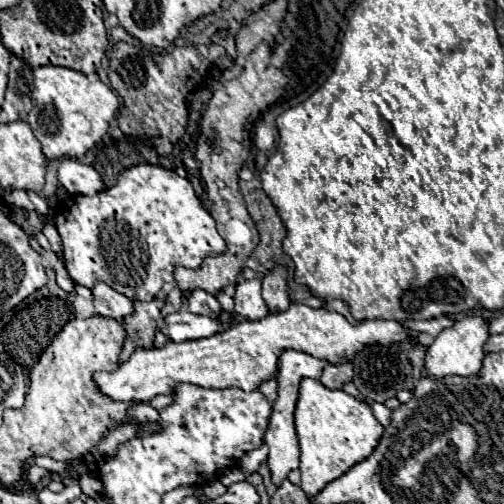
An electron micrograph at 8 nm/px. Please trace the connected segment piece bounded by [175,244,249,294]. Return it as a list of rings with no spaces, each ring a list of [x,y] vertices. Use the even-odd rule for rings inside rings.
[[[227,244],[227,252],[221,256],[221,260],[205,260],[197,270],[189,270],[183,266],[177,266],[175,280],[183,294],[203,288],[211,294],[225,288],[227,284],[237,284],[239,272],[249,256],[249,250],[243,246]]]

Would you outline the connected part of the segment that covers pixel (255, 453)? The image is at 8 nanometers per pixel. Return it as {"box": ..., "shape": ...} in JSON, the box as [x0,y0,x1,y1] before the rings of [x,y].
{"box":[239,444,267,474],"shape":[[[261,444],[257,450],[251,450],[249,454],[245,454],[241,460],[239,460],[239,468],[241,468],[241,472],[243,474],[253,474],[257,468],[259,468],[259,464],[263,462],[263,460],[267,460],[267,446],[265,444]]]}

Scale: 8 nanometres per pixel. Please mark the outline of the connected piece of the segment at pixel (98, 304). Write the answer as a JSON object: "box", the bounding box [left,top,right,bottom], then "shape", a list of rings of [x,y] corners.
{"box":[93,282,133,318],"shape":[[[95,282],[93,286],[93,306],[95,306],[95,312],[101,314],[101,316],[111,316],[111,318],[125,318],[133,312],[133,302],[115,292],[111,286],[107,286],[105,282]]]}

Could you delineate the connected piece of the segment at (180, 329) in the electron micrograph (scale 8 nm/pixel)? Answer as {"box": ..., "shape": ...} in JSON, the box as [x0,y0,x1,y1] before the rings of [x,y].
{"box":[161,308,239,342],"shape":[[[185,308],[181,312],[169,314],[163,320],[161,330],[165,332],[165,336],[173,342],[183,342],[183,340],[197,340],[197,338],[207,338],[213,336],[225,328],[229,328],[231,324],[235,324],[239,320],[237,312],[227,312],[221,310],[219,318],[205,318],[205,316],[197,316],[187,312]]]}

